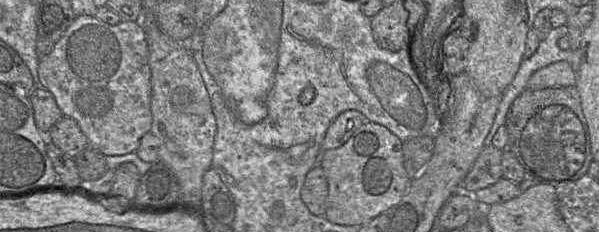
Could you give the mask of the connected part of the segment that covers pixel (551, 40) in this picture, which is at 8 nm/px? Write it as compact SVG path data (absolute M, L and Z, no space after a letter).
M562 25L551 28L546 38L540 41L536 52L529 58L524 58L509 86L501 96L492 127L484 140L484 146L492 145L492 139L498 128L506 123L507 112L513 101L527 88L527 82L534 72L557 61L567 61L572 69L578 72L578 62L581 57L581 49L563 50L558 45L558 40L570 35L568 28Z

